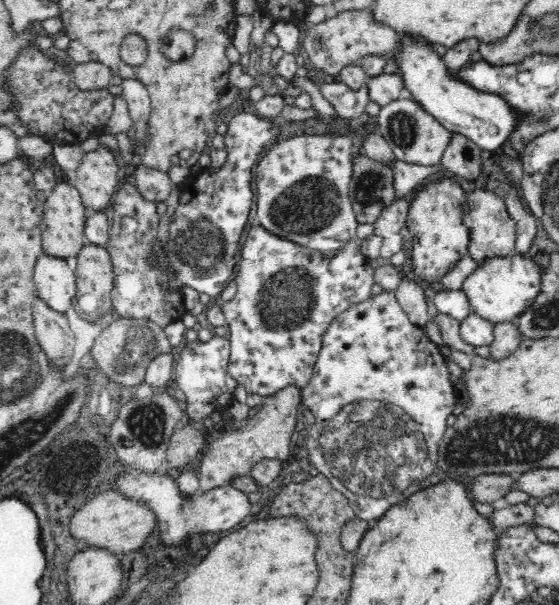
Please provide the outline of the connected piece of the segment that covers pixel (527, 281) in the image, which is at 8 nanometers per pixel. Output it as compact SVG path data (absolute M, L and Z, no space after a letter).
M513 255L492 257L481 262L475 271L465 278L462 290L470 305L470 311L491 323L511 322L535 301L540 292L543 269L530 257Z

